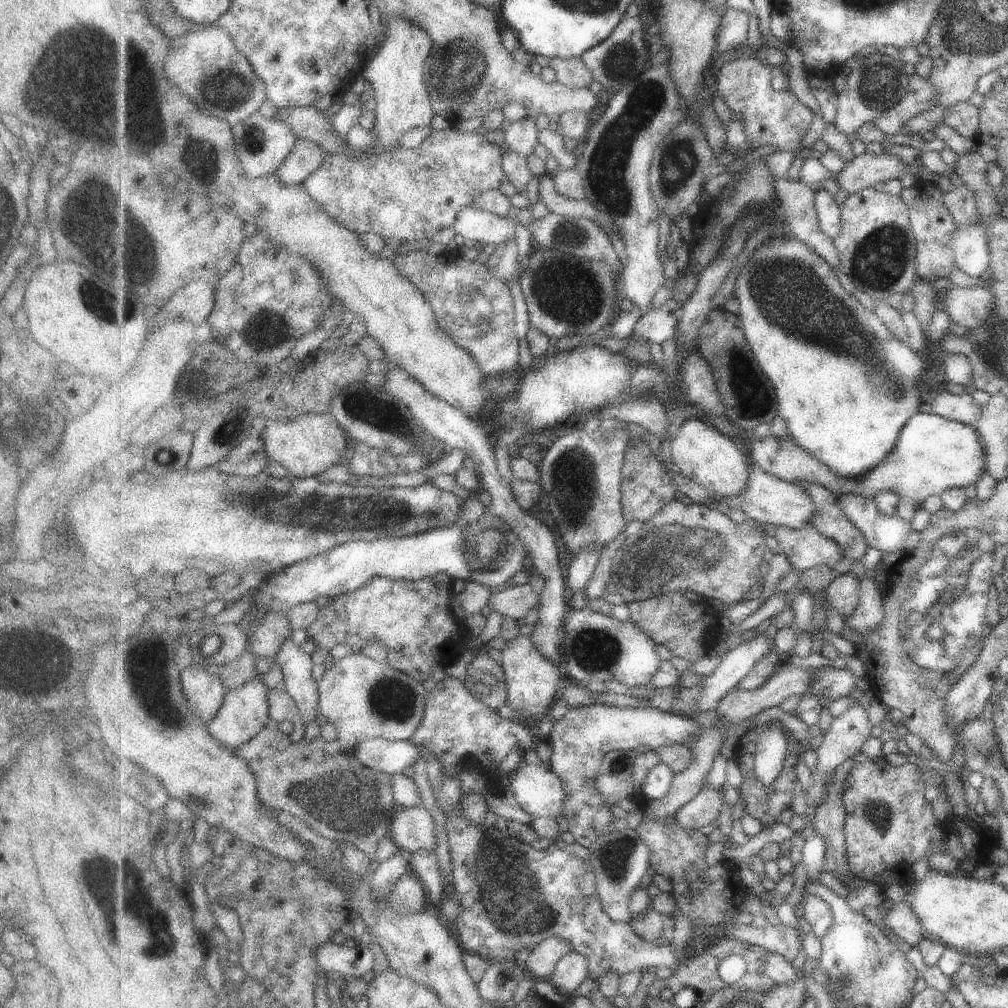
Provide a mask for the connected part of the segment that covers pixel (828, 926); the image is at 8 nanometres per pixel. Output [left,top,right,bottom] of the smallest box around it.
[797,895,835,938]

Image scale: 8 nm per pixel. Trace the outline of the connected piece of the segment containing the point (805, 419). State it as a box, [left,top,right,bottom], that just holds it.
[734,231,932,477]

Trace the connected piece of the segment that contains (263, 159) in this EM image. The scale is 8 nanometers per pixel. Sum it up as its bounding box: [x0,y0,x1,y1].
[233,112,300,179]

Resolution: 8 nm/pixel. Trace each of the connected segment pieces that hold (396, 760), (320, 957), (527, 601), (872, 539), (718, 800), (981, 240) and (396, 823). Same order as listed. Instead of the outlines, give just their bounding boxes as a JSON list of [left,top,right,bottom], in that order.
[[353,738,424,775],[315,942,374,977],[489,583,542,620],[839,494,914,558],[674,787,724,832],[956,224,993,280],[392,805,438,853]]

